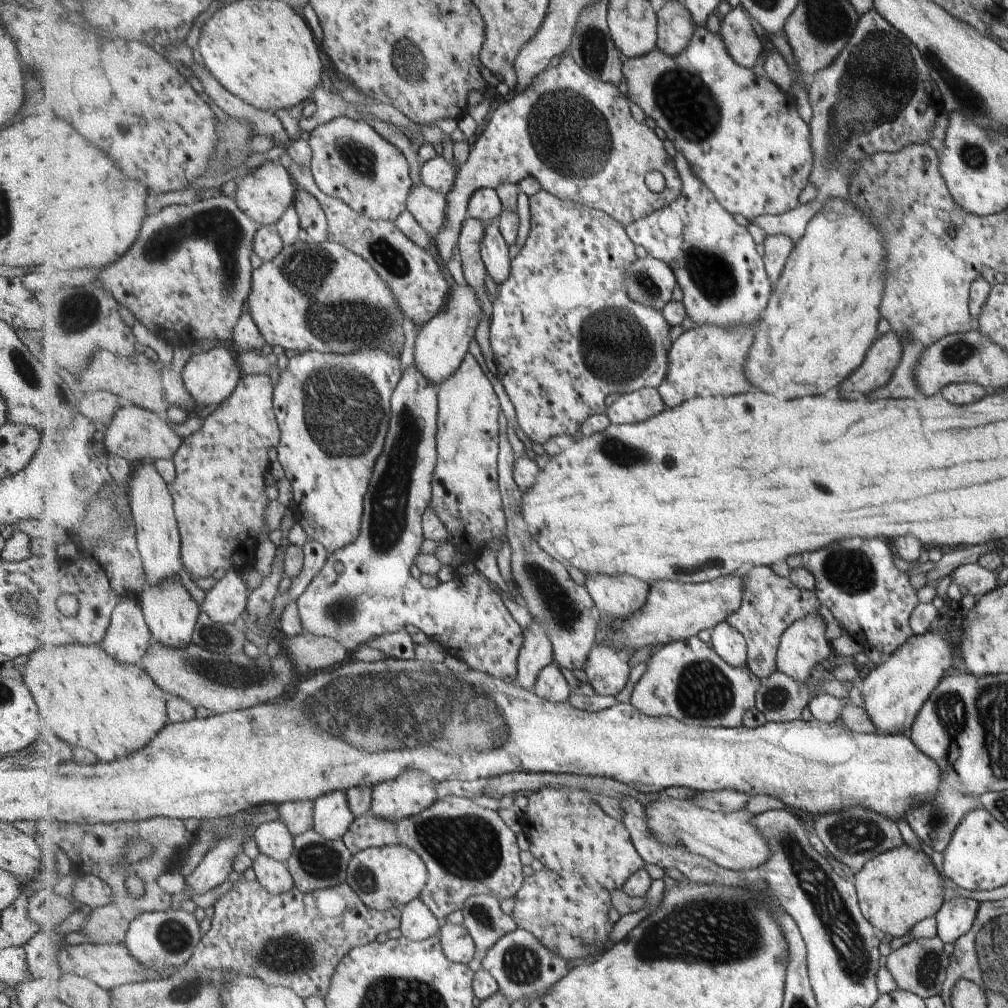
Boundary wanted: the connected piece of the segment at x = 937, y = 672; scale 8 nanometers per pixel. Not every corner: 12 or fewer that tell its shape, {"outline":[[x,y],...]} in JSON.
{"outline":[[947,631],[911,634],[859,683],[879,733],[903,734],[943,672]]}

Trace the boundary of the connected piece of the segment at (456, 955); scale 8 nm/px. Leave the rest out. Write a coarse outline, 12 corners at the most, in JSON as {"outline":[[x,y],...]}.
{"outline":[[441,923],[447,958],[466,964],[480,956],[464,924]]}

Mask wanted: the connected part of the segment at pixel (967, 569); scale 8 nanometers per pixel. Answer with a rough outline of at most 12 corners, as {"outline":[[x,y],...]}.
{"outline":[[979,563],[962,564],[950,580],[973,597],[989,593],[996,575]]}

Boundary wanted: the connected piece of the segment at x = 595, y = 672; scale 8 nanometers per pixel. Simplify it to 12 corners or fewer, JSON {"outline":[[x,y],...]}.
{"outline":[[597,642],[584,671],[597,693],[618,697],[632,668]]}

